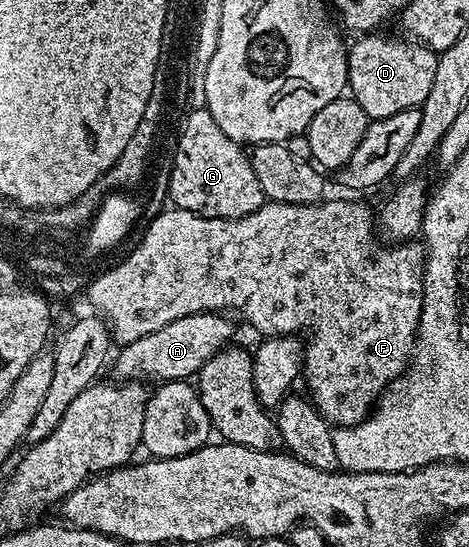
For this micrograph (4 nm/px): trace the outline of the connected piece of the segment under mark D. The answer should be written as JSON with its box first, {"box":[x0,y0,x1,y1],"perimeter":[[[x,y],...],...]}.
{"box":[347,34,437,121],"perimeter":[[[363,34],[347,53],[347,82],[349,96],[365,110],[368,121],[389,118],[389,114],[401,114],[401,110],[420,107],[437,75],[437,53],[410,38],[398,40],[395,36]]]}

